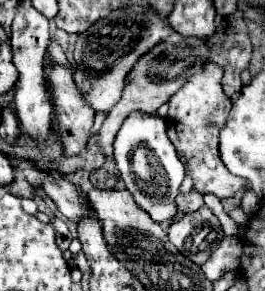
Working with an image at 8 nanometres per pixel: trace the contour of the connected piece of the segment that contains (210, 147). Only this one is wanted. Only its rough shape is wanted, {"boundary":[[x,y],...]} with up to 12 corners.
{"boundary":[[212,61],[168,101],[170,141],[194,191],[220,199],[246,187],[220,159],[232,101]]}

